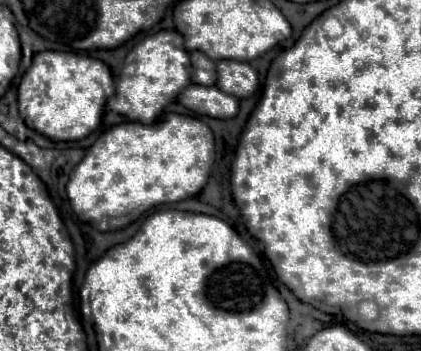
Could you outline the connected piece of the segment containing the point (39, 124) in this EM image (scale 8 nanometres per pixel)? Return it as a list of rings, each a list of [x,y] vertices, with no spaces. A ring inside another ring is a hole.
[[[43,51],[33,57],[33,65],[23,75],[23,81],[19,85],[19,115],[29,129],[53,141],[77,141],[87,137],[100,126],[105,103],[114,92],[113,75],[101,59],[86,53]]]

